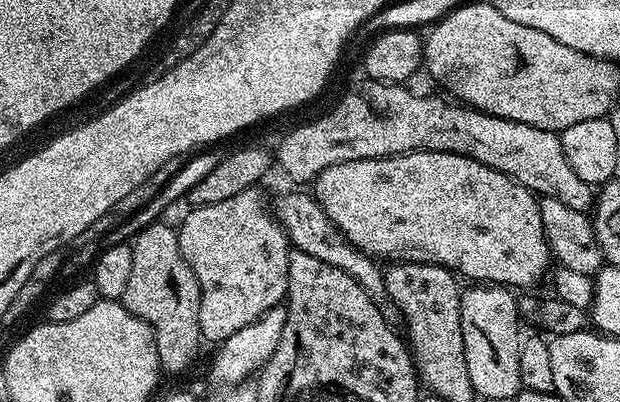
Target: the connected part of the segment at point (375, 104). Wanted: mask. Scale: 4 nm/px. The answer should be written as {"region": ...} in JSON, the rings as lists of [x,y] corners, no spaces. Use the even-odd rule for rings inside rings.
{"region":[[[368,78],[362,79],[362,84],[358,88],[353,88],[322,120],[313,120],[310,124],[301,124],[285,141],[281,144],[281,149],[275,152],[275,160],[281,168],[293,180],[298,180],[298,185],[305,186],[305,183],[316,181],[317,175],[323,170],[327,170],[331,166],[335,166],[339,162],[351,162],[352,160],[370,160],[371,158],[379,158],[381,156],[403,156],[406,152],[450,152],[451,154],[459,154],[460,156],[470,156],[475,162],[483,162],[483,166],[491,166],[495,170],[499,170],[503,174],[507,174],[515,182],[519,182],[524,188],[536,194],[541,198],[555,198],[559,202],[563,202],[563,206],[571,206],[571,210],[579,210],[588,213],[595,204],[595,188],[583,178],[579,178],[579,174],[573,172],[573,167],[567,162],[565,151],[563,150],[563,142],[560,135],[551,130],[539,130],[539,126],[527,126],[523,122],[515,122],[514,120],[504,120],[498,116],[492,116],[486,112],[479,111],[478,108],[470,108],[460,102],[450,102],[448,99],[440,100],[437,96],[420,96],[417,92],[412,92],[409,86],[405,84],[384,84],[378,80]]]}

